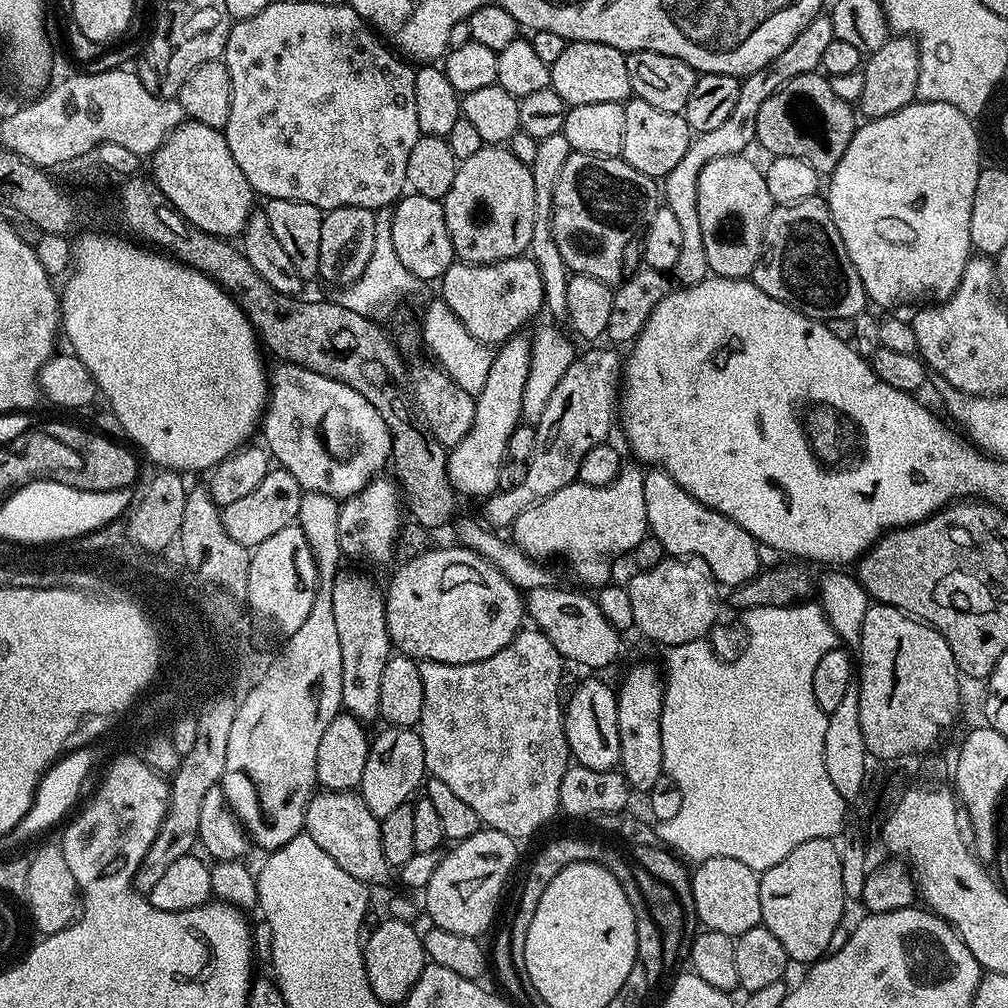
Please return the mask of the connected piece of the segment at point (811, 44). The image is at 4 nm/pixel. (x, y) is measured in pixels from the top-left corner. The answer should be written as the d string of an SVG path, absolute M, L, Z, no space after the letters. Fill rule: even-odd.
M821 14L813 18L804 27L802 34L798 34L798 38L794 38L794 42L790 42L790 46L782 50L782 54L778 54L778 58L766 62L762 70L754 70L740 80L738 103L734 105L730 118L726 118L726 122L718 126L718 130L695 133L678 166L674 166L674 170L670 170L670 174L662 178L663 203L676 212L682 226L682 250L678 254L678 262L674 269L677 285L697 284L710 276L706 262L706 246L702 246L702 226L698 226L698 174L702 174L702 166L706 166L706 162L714 158L747 153L747 148L756 144L756 119L758 110L762 110L762 102L766 102L766 98L770 98L770 94L777 92L786 82L807 72L817 71L822 62L822 53L834 39L836 36L829 15Z

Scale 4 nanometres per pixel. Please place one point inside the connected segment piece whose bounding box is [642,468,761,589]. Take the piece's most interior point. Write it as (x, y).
(682, 525)

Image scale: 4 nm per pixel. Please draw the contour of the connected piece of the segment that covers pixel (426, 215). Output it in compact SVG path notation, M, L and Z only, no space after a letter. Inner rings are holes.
M415 194L401 195L392 211L394 251L410 274L421 282L439 281L454 262L452 239L446 230L444 206L441 201Z

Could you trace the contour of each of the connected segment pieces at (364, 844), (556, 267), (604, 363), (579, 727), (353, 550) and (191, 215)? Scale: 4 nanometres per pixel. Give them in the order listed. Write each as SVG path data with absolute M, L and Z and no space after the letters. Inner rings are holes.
M320 790L308 802L304 815L304 832L350 874L350 878L358 878L362 883L375 886L390 873L390 865L386 862L386 854L382 854L382 834L380 820L370 812L359 791L329 792Z
M563 133L551 135L539 141L537 157L531 167L531 177L534 178L535 190L535 222L534 233L531 234L531 246L529 248L530 258L535 261L542 274L542 284L544 292L544 305L546 312L552 316L560 318L567 317L566 312L566 286L570 275L565 266L565 260L558 251L558 246L554 242L552 232L552 208L554 186L557 185L558 176L562 172L563 163L569 158L572 152L570 142L567 141Z
M600 346L589 347L592 348L589 352L581 351L576 360L570 362L570 370L566 370L566 374L562 374L562 378L558 381L558 386L554 386L554 394L550 394L550 402L546 402L546 410L542 410L542 418L535 421L534 454L528 463L526 478L522 478L522 482L514 486L514 490L493 492L483 503L485 506L482 520L489 529L511 529L513 522L523 512L530 510L530 506L550 498L550 494L562 490L567 484L577 483L586 454L590 454L590 450L594 450L609 439L612 424L614 428L618 420L618 393L622 387L622 356L621 353L616 353L619 351L615 347L596 347Z
M584 680L562 708L564 733L571 759L590 770L613 770L620 762L616 692L600 680Z
M395 479L371 480L362 491L340 505L338 514L338 538L340 550L352 560L365 560L368 564L384 564L396 548L400 536L400 512L402 516L402 493Z
M185 119L150 157L151 179L178 210L180 217L206 234L236 238L243 233L253 211L254 193L246 174L234 162L230 146L219 128L202 126L202 122Z

